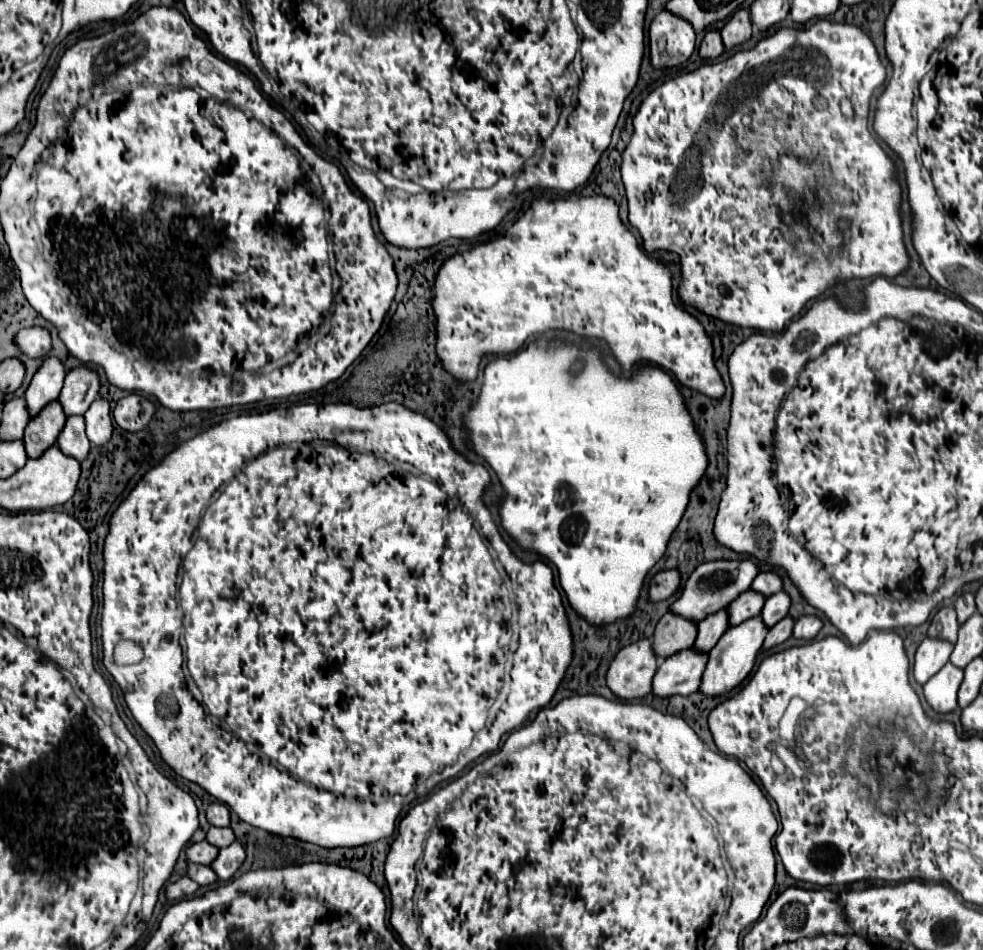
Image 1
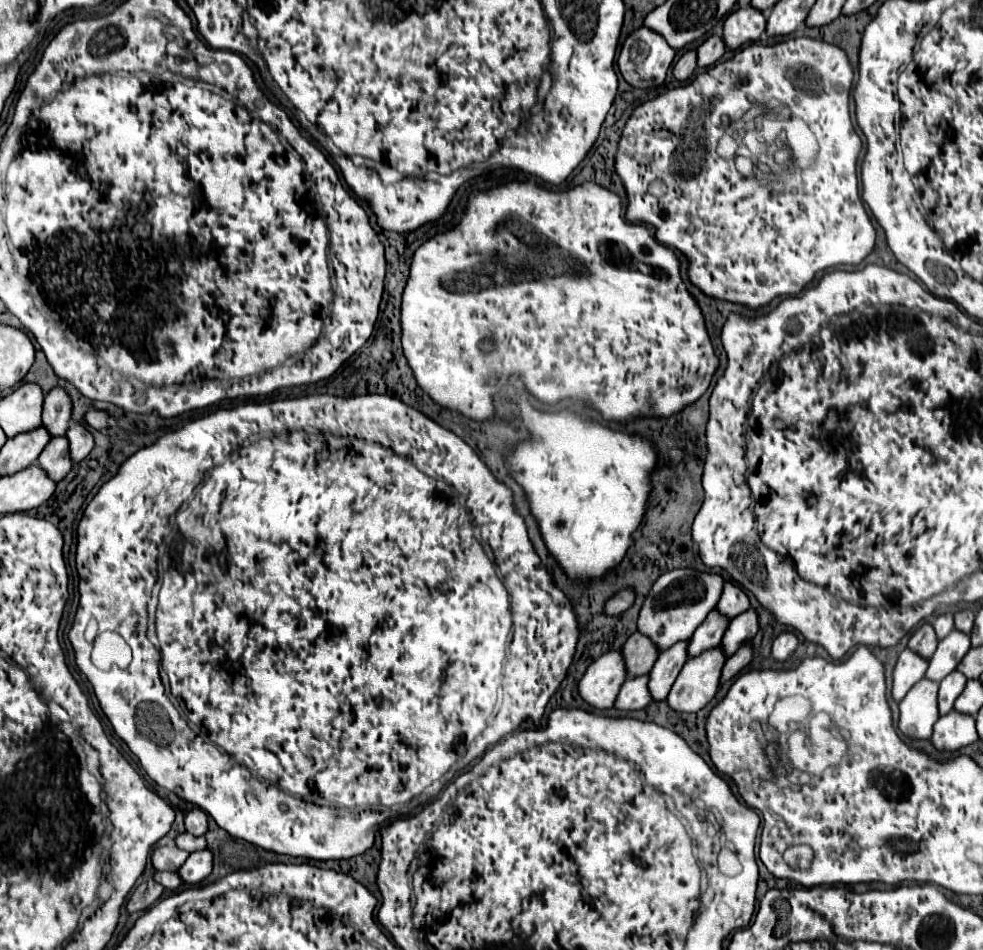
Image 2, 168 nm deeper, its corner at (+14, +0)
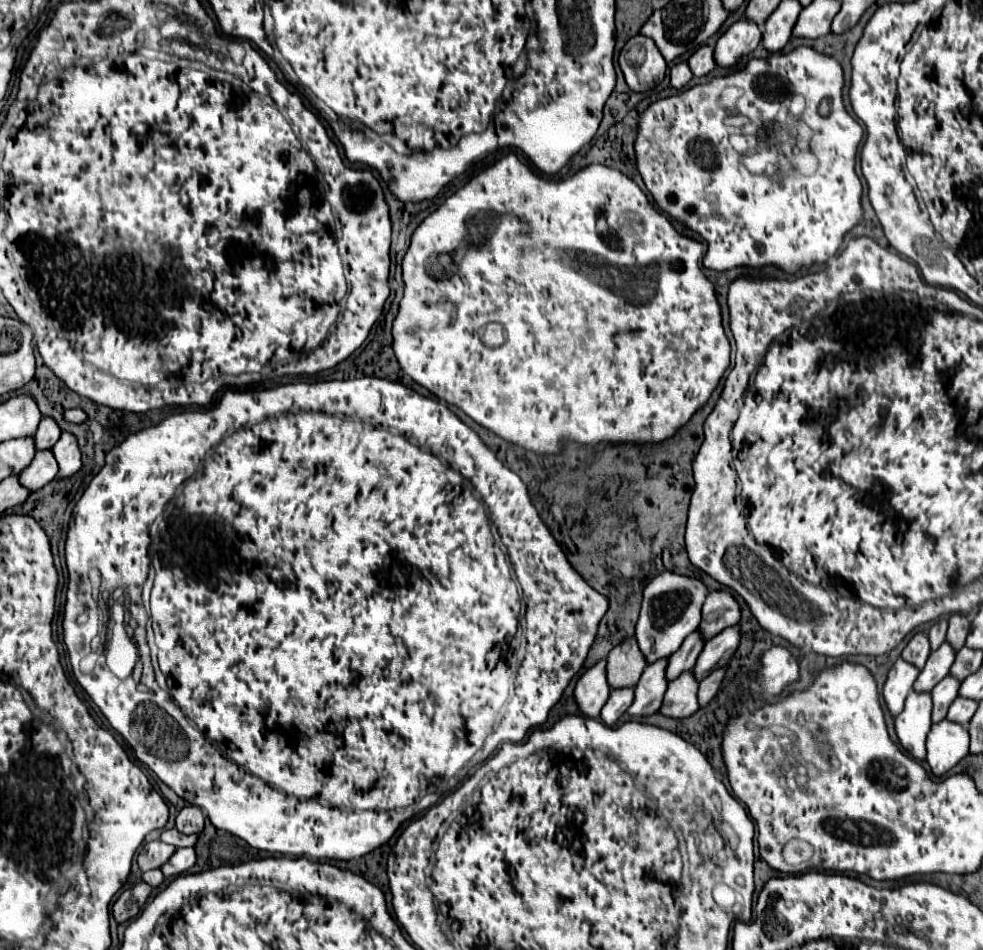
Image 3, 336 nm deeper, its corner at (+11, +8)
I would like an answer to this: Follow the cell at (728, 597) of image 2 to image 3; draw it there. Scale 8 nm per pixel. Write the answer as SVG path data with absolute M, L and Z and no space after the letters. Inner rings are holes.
M715 590L707 596L703 604L703 620L699 630L705 638L713 638L721 630L737 624L741 620L741 606L737 598L727 590Z

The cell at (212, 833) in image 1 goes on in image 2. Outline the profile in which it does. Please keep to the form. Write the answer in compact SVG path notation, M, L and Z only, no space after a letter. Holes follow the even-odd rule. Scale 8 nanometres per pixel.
M188 832L178 834L174 842L176 842L176 846L180 850L186 850L186 852L196 852L196 850L204 850L206 848L206 838L204 836L192 836Z

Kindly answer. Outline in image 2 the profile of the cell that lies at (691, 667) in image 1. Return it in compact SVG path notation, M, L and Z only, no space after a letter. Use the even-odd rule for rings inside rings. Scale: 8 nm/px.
M648 676L628 678L618 694L618 700L614 702L616 710L640 710L650 704L650 692L648 692Z

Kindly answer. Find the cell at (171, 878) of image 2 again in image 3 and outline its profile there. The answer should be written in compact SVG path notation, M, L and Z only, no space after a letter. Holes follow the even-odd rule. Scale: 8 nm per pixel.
M159 868L149 870L149 872L145 872L145 874L143 874L143 882L147 882L147 884L149 884L149 886L153 886L153 888L161 886L161 884L163 884L163 880L165 880L165 876L163 876L163 872L161 872Z

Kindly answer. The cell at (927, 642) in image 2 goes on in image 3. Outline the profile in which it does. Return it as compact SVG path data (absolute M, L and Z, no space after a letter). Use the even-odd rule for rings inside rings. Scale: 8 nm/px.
M917 632L917 634L909 640L909 644L905 646L905 650L903 650L901 656L903 656L907 662L913 662L915 666L923 668L925 662L927 662L927 658L929 658L929 654L931 654L931 646L929 646L927 634L925 634L925 632Z

